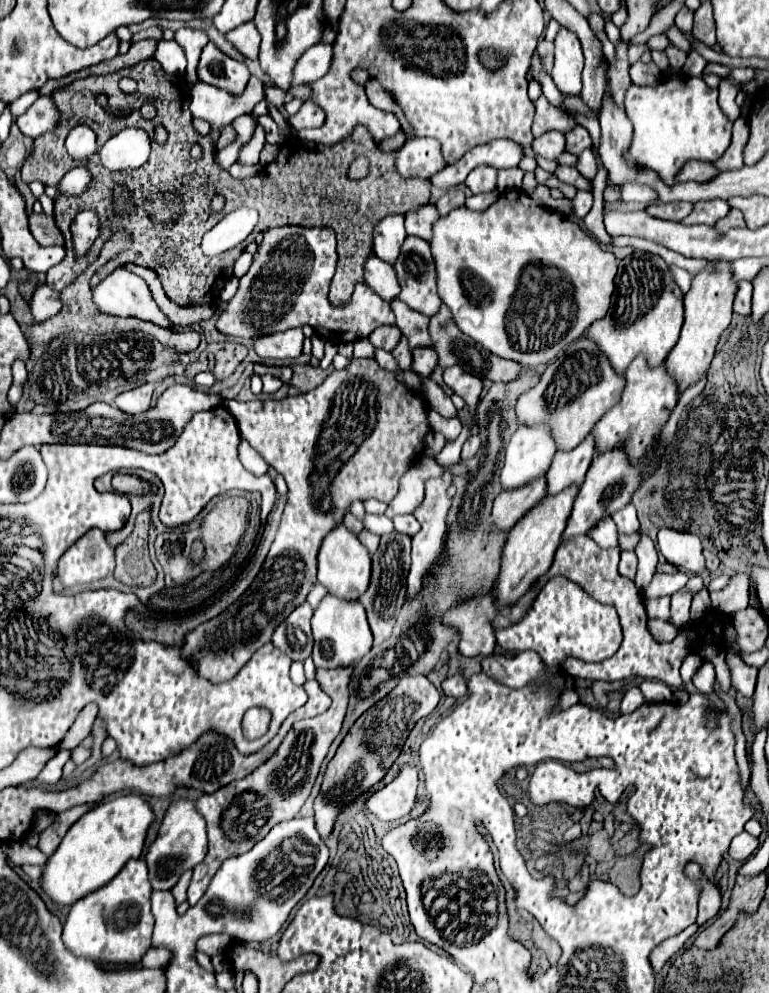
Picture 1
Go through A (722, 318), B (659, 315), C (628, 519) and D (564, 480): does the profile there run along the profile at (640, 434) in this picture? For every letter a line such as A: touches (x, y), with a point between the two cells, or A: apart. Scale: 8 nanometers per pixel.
A: touches (672, 379)
B: touches (645, 362)
C: apart
D: touches (594, 443)

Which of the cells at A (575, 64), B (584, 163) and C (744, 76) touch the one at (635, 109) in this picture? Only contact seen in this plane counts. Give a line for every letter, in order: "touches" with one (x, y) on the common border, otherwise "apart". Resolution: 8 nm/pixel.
A: apart
B: apart
C: touches (732, 81)

